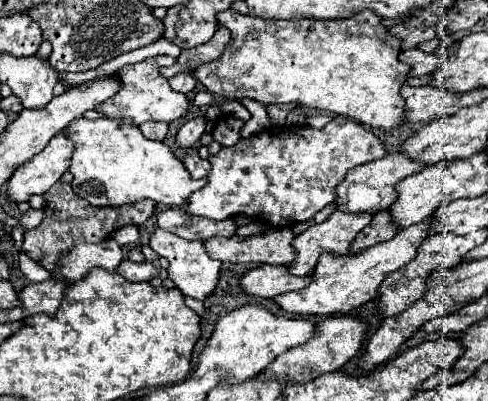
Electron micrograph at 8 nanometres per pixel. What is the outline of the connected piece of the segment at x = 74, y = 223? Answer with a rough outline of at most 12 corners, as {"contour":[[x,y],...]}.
{"contour":[[54,183],[22,251],[48,271],[76,243],[98,243],[152,215],[152,201],[94,207]]}

